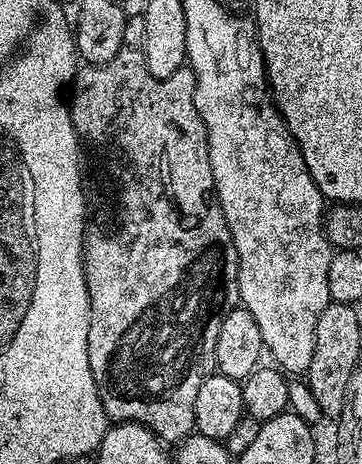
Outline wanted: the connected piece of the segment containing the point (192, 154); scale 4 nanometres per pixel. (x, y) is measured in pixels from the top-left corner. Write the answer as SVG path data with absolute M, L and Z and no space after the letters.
M127 16L120 51L116 51L116 55L108 59L108 63L79 68L74 74L72 88L68 93L70 118L79 138L87 146L90 144L102 156L102 161L106 164L106 173L114 180L114 197L118 200L118 206L114 209L114 225L91 224L87 228L86 239L82 242L82 262L90 296L88 363L92 367L92 379L96 379L98 398L111 422L134 421L136 424L146 425L163 442L182 443L195 432L194 412L200 383L204 383L204 379L216 369L214 363L216 335L220 335L220 323L224 323L226 316L240 305L238 256L236 247L232 243L232 231L228 231L228 223L224 219L222 208L218 205L218 198L214 195L212 167L206 154L206 128L196 111L194 102L194 73L190 68L183 67L172 75L168 75L168 79L156 79L151 73L146 72L146 53L142 50L143 39L144 19L142 16Z

